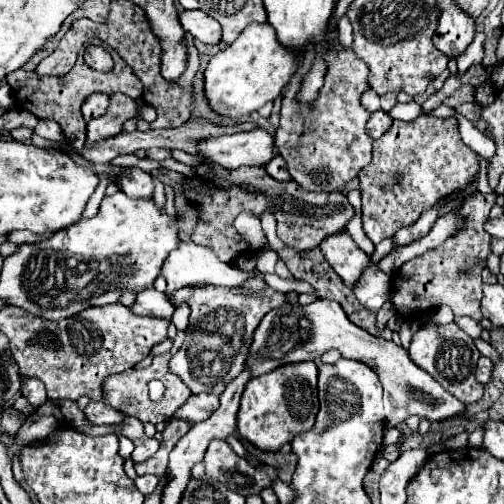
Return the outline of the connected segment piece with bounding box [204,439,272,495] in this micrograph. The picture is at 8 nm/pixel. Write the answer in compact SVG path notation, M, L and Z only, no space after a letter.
M212 439L204 455L204 465L210 479L224 483L240 495L260 493L272 485L272 479L264 471L254 469L246 459L238 457L224 439Z

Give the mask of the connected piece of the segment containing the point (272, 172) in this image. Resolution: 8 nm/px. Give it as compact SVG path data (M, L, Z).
M280 155L274 157L274 159L266 165L266 171L268 171L270 177L274 177L274 179L278 179L278 181L288 181L288 179L290 179L288 167L286 167L286 163L284 163L284 159L282 159Z

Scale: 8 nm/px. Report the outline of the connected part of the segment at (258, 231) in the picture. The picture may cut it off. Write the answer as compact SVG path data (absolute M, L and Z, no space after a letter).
M242 211L236 217L234 227L244 237L250 251L254 251L254 253L268 251L268 239L266 239L266 235L260 227L260 217L258 215L254 215L252 211Z

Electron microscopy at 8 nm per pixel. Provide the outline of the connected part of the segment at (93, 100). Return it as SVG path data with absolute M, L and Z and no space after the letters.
M100 93L90 95L86 99L84 107L86 107L86 121L90 121L92 117L100 117L100 115L104 115L104 111L108 107L108 95L100 95Z

